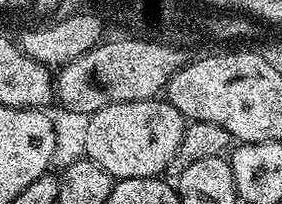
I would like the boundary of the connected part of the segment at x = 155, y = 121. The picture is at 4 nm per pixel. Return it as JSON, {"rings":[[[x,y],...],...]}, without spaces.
{"rings":[[[153,99],[151,101],[127,101],[114,103],[110,107],[102,107],[97,113],[87,118],[88,126],[84,129],[84,149],[87,160],[98,163],[102,171],[106,171],[114,179],[125,177],[154,177],[163,174],[168,168],[170,159],[178,151],[178,143],[182,143],[186,119],[166,99]]]}

